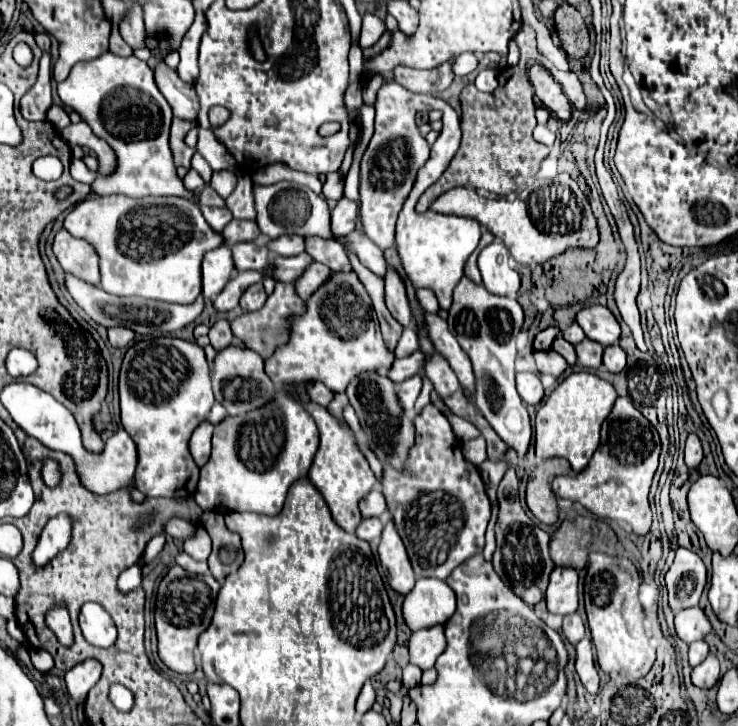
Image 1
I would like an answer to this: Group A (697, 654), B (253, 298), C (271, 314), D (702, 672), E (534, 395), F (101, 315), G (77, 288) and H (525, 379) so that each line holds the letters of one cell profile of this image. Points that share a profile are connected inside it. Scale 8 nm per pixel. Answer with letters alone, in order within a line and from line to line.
A
B
C
D
E H
F G

